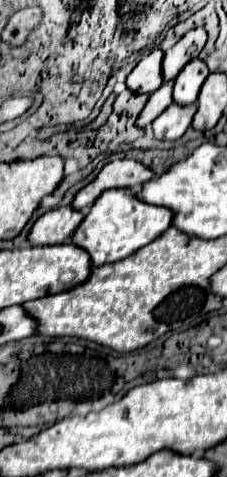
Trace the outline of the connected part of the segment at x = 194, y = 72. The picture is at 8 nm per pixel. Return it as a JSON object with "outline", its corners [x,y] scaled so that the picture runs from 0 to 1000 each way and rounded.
{"outline":[[[885,124],[833,128],[797,153],[771,161],[771,182],[762,182],[762,208],[789,220],[850,220],[868,212],[868,195],[912,166],[921,149],[912,136]]]}

